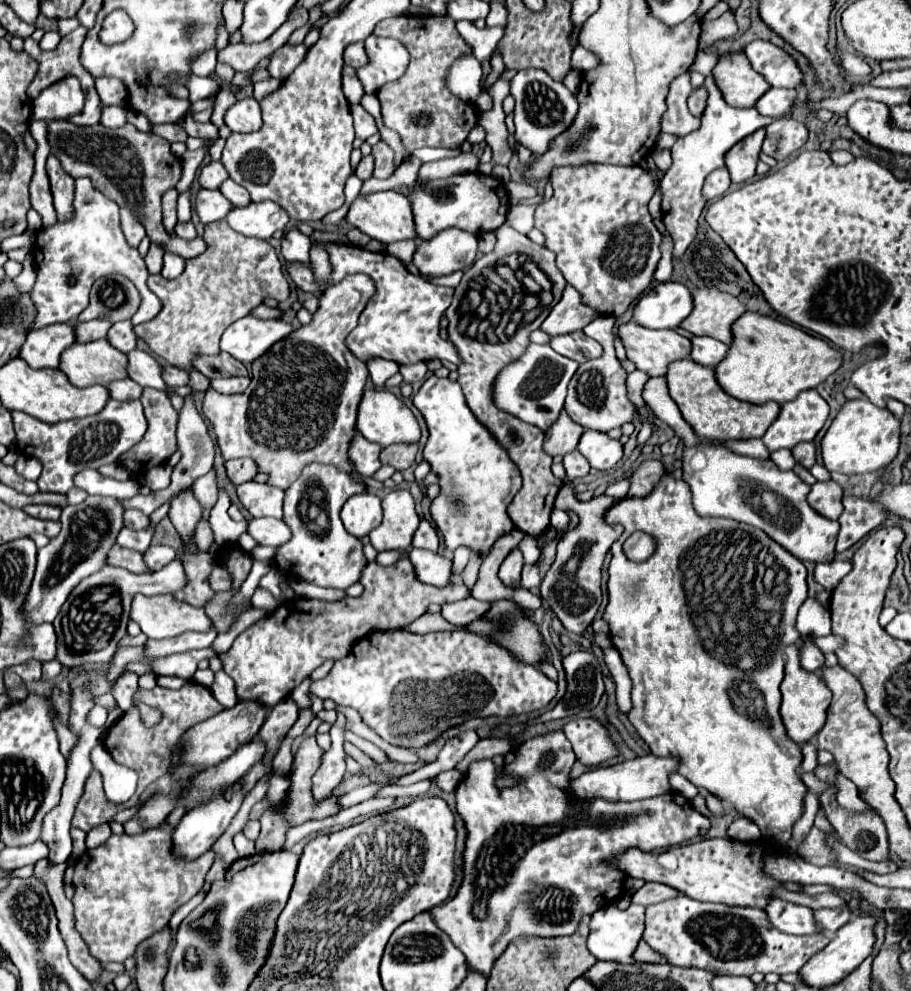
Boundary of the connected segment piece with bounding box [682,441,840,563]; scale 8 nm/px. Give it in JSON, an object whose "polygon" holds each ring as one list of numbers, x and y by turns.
{"polygon":[[700,441,696,447,684,447,682,469,684,469,684,481,690,485,692,503,698,515,728,517,728,519,758,527,768,537,772,537,776,543,780,543,786,551,798,557,800,561,818,563,818,561,834,559,834,545,836,545,840,523,822,517,808,505,806,495,810,493,810,485,806,485,794,471,780,471,770,459,760,461,760,459,744,457,744,455,730,451,722,443,712,443,712,441]]}

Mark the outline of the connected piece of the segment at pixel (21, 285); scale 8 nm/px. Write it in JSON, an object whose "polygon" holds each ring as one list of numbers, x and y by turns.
{"polygon":[[26,260,23,262,23,270,13,281,18,286,18,291,20,293,26,293,32,290,36,278,37,278,37,267,35,263,31,260]]}

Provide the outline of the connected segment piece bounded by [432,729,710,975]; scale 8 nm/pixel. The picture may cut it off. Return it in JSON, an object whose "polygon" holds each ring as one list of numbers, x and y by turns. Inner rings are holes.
{"polygon":[[562,729,526,739,516,755,516,761,508,765,506,771,520,775,522,781,512,789,496,787,494,781,500,773,492,759,472,761,466,777,460,781,456,803,468,829,464,881,454,899,434,907,432,911,442,931,446,931,452,943,466,955,468,965,482,975,490,975,494,961,504,953,510,941,518,937,572,935,584,915,592,915,604,905,614,903,614,899,624,893,624,883,618,883,618,869,616,865,610,865,618,853,630,847,638,847,642,851,674,847,704,835,710,827,708,817,698,813,688,799,674,791,628,803,606,801,600,797,580,803,570,801,570,771,576,756],[548,751,556,755,556,761,548,769,536,769]]}

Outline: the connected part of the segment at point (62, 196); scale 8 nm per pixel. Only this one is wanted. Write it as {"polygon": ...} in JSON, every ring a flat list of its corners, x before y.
{"polygon":[[48,155,46,171,48,171,48,177,50,177,54,207,56,207,58,219,70,219,72,199,74,199,74,179,62,169,60,161,54,155]]}

